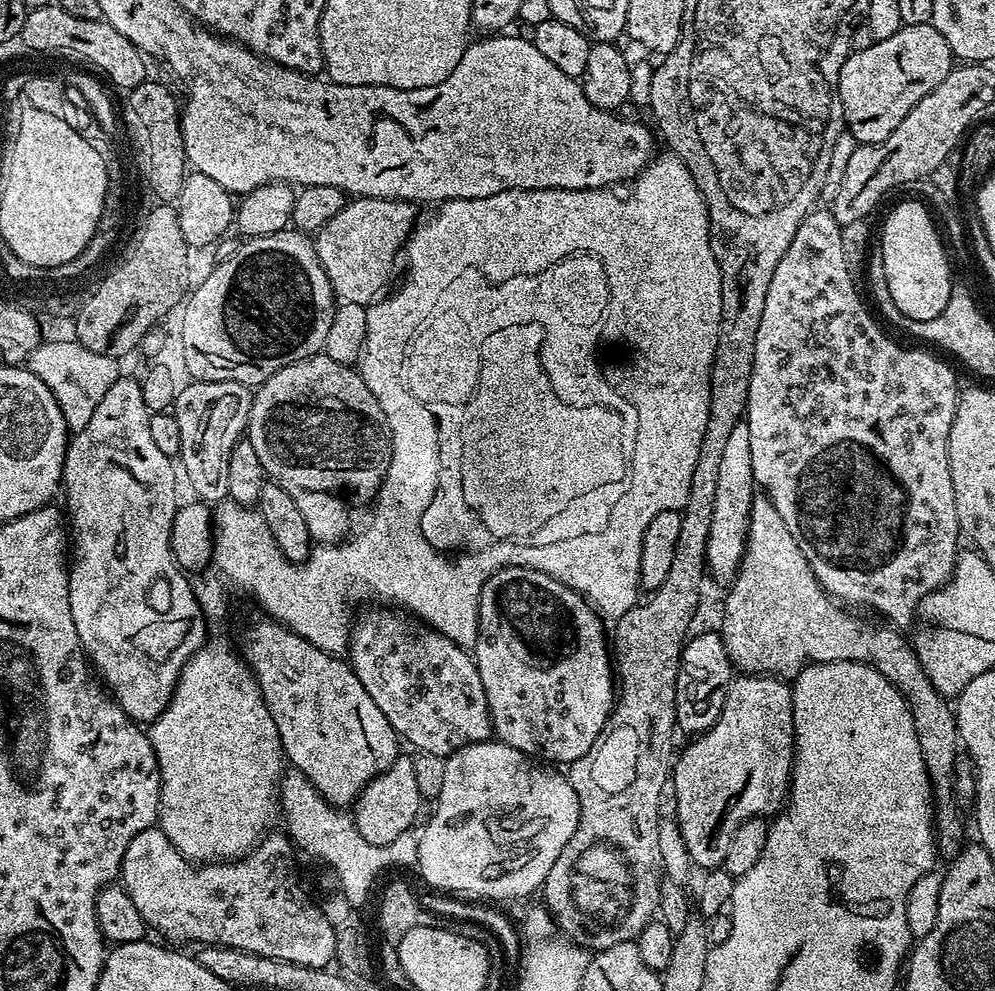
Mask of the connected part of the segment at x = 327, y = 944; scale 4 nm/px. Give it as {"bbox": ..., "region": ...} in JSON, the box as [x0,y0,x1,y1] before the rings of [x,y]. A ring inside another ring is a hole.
{"bbox":[120,826,336,969],"region":[[[153,826],[147,828],[142,834],[138,834],[138,838],[134,838],[134,842],[130,842],[130,846],[126,848],[124,862],[120,867],[120,876],[122,877],[124,891],[132,899],[134,906],[138,906],[138,914],[142,914],[145,925],[151,931],[153,928],[154,931],[161,932],[168,939],[165,941],[171,942],[173,945],[188,946],[184,944],[196,944],[195,946],[203,946],[205,944],[216,944],[219,948],[237,948],[242,952],[258,954],[262,958],[274,958],[307,968],[327,969],[336,959],[336,925],[331,919],[328,921],[327,914],[312,901],[312,896],[308,893],[303,878],[300,877],[300,868],[296,865],[296,854],[298,855],[298,852],[292,840],[283,831],[280,833],[272,830],[257,843],[255,848],[231,862],[204,862],[197,866],[171,844],[170,838],[166,838],[166,834],[159,826]]]}

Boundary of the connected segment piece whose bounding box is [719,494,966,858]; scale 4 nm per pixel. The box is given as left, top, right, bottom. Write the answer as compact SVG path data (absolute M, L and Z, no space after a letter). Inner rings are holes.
M753 495L744 557L731 581L732 589L727 589L724 625L719 628L733 669L744 674L774 676L785 682L795 680L806 665L822 662L854 660L881 672L904 695L908 709L912 711L918 746L922 746L928 781L934 789L939 855L945 858L957 856L966 837L964 824L952 805L958 764L956 747L959 749L962 744L953 705L930 682L909 637L904 637L900 633L903 631L891 623L855 616L852 613L855 611L837 603L818 582L808 558L801 541L790 534L786 522L782 522L782 514L778 514L767 495Z

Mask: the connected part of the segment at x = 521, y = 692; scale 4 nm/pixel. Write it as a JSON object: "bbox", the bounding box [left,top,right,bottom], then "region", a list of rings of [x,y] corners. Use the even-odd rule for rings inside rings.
{"bbox":[474,568,614,766],"region":[[[503,568],[488,579],[486,618],[481,619],[476,634],[474,659],[499,743],[508,744],[525,756],[557,760],[561,766],[570,765],[592,751],[608,725],[614,703],[614,660],[603,622],[601,613],[580,592],[545,572]]]}

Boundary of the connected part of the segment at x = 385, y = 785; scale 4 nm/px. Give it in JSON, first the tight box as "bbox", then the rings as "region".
{"bbox":[354,754,422,844],"region":[[[404,754],[397,756],[394,763],[382,775],[374,777],[356,797],[354,821],[365,844],[394,842],[399,835],[413,827],[411,824],[415,822],[416,815],[420,812],[422,797],[418,790],[418,778],[414,772],[413,761],[407,760],[406,756]]]}

